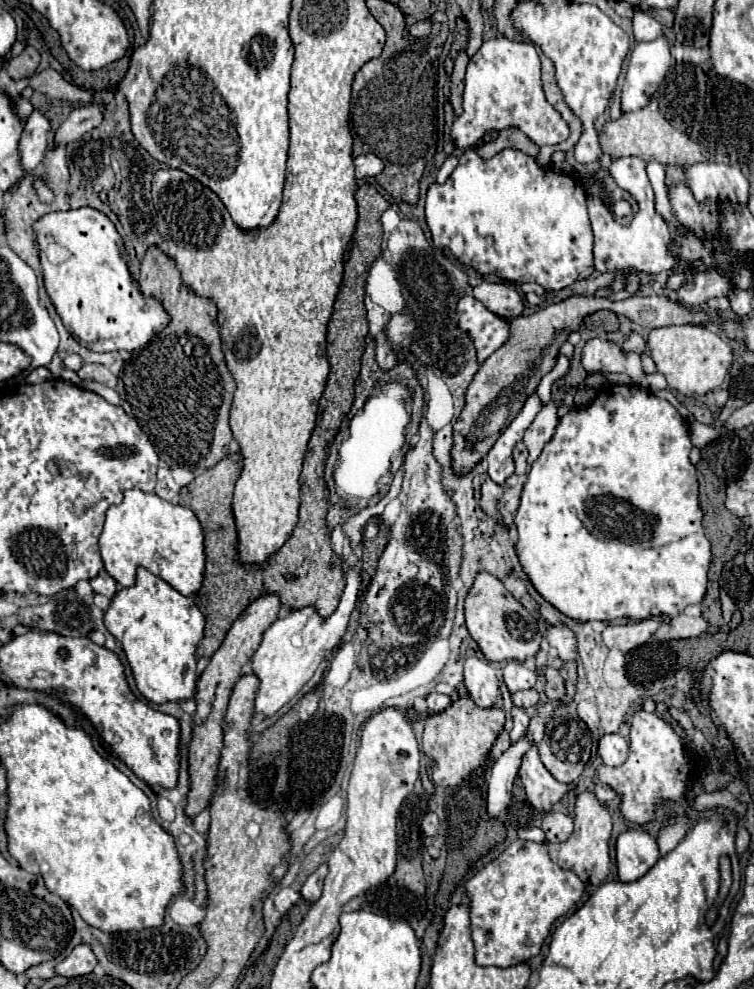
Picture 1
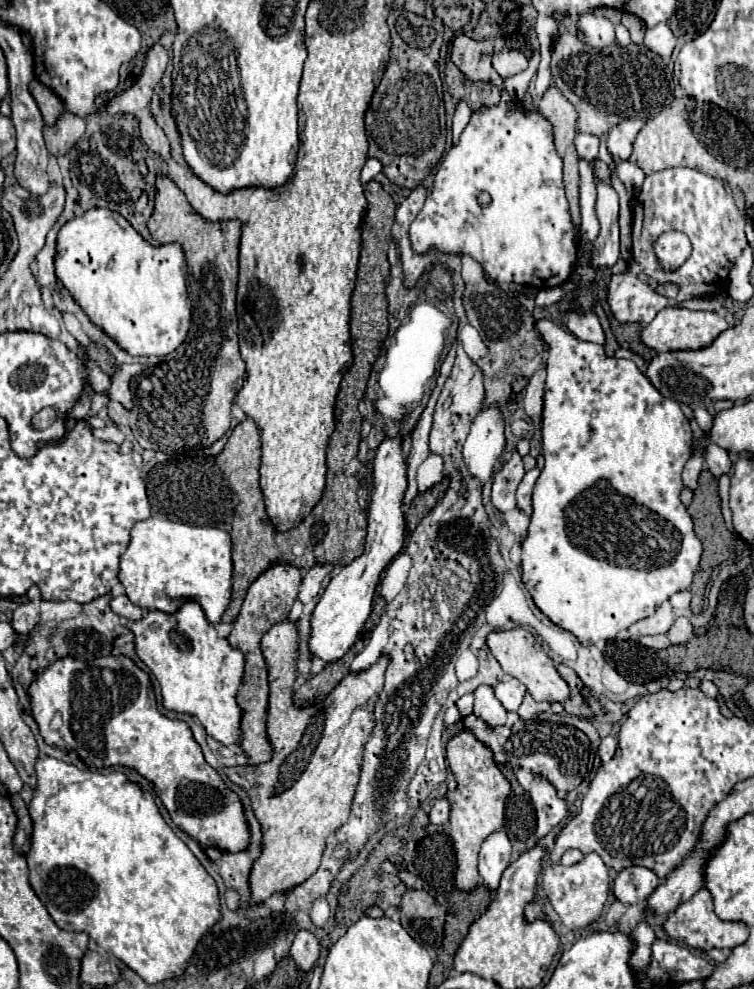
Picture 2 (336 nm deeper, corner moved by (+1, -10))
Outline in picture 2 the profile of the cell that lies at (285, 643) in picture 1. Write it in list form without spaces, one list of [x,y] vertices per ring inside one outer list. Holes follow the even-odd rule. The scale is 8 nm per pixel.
[[[398,437],[386,439],[378,447],[374,457],[374,489],[368,509],[364,553],[330,579],[330,585],[324,589],[322,597],[318,599],[318,605],[312,611],[308,639],[310,655],[312,659],[322,659],[326,665],[338,661],[356,641],[360,629],[364,627],[372,611],[372,601],[380,575],[404,545],[404,513],[400,505],[406,491],[406,461],[402,459],[400,447],[402,441]]]

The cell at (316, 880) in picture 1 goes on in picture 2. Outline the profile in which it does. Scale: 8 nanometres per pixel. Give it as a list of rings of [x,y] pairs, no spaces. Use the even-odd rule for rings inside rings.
[[[300,929],[296,933],[296,939],[292,943],[292,949],[290,949],[296,965],[302,969],[302,971],[310,971],[312,965],[318,961],[320,957],[320,945],[318,945],[318,937],[308,931],[308,929]]]

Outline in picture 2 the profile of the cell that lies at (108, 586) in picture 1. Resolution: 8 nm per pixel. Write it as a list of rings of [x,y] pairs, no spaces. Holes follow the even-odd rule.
[[[126,595],[114,597],[114,599],[110,601],[110,607],[112,607],[112,611],[114,611],[116,615],[126,617],[126,619],[132,619],[132,621],[136,621],[136,619],[140,619],[140,617],[144,615],[144,611],[142,611],[138,605],[134,605]]]

